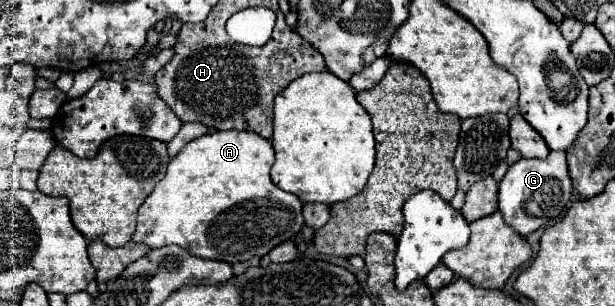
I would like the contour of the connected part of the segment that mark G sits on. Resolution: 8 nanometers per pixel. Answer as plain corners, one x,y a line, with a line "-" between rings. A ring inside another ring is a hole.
551,152
545,160
521,158
519,162
515,162
499,182
497,204
507,226
511,226
519,236
527,236
547,224
551,218
557,218
565,210
569,196
571,178
567,172
565,152

